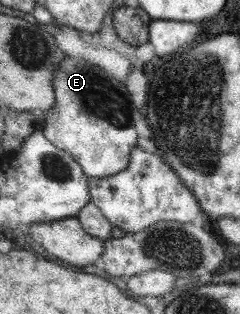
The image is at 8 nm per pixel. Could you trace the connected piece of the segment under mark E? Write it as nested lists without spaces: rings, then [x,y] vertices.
[[[63,57],[54,72],[54,108],[37,113],[33,129],[42,134],[59,150],[67,151],[90,178],[107,178],[129,165],[131,148],[135,148],[135,128],[129,126],[129,93],[124,82],[113,78],[102,68],[78,58]]]

